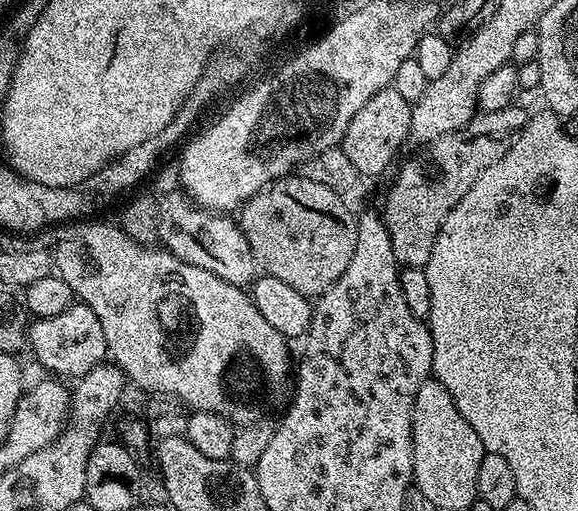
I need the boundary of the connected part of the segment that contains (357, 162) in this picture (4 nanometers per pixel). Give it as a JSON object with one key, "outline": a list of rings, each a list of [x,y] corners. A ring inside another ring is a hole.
{"outline":[[[393,88],[377,92],[373,100],[367,104],[355,116],[349,120],[349,128],[345,132],[341,148],[345,156],[349,156],[353,168],[364,179],[375,178],[383,174],[391,166],[391,161],[399,154],[403,141],[408,141],[411,132],[411,108],[412,103],[401,96]]]}

